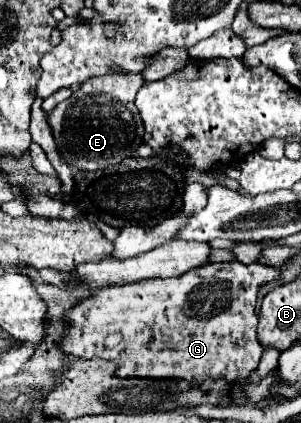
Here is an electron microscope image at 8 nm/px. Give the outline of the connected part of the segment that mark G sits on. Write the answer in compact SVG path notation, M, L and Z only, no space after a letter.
M212 263L212 265L204 265L198 269L190 269L180 277L168 277L168 279L150 279L150 281L142 281L142 283L130 283L130 285L122 285L122 287L104 287L94 291L92 297L82 299L76 307L72 307L70 311L66 311L66 317L70 319L70 325L64 329L64 335L60 339L60 351L72 357L82 357L82 359L92 359L92 357L100 357L100 359L108 359L116 363L116 375L118 377L154 377L154 379L186 379L192 385L200 385L204 377L226 377L228 381L234 381L236 377L248 377L250 371L254 371L260 363L262 357L262 345L256 337L256 329L258 329L258 317L255 313L256 297L262 285L280 279L280 269L272 267L272 265L260 265L260 263Z

